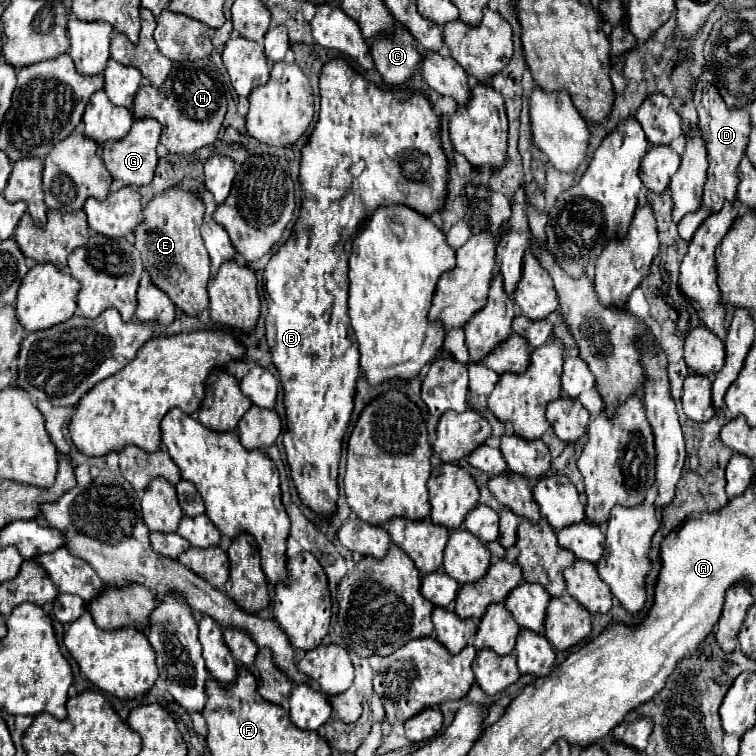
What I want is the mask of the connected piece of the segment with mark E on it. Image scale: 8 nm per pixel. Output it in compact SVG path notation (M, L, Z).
M172 186L156 194L142 208L142 222L134 228L134 246L142 256L144 270L150 274L150 280L164 290L170 300L188 316L198 316L208 308L210 260L200 236L202 218L202 198L198 198L194 192L182 190L182 186Z

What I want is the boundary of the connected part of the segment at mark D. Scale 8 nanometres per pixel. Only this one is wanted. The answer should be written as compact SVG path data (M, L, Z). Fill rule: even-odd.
M702 74L698 84L696 84L696 96L694 96L694 106L698 112L698 128L700 134L706 142L706 150L708 150L708 160L710 160L710 168L708 168L708 182L704 186L704 202L702 206L712 208L714 212L718 212L722 208L722 204L734 202L736 200L736 188L738 188L738 164L742 160L742 156L746 154L746 146L748 146L748 134L752 130L750 126L750 118L744 110L728 106L718 88L708 82L708 78Z

